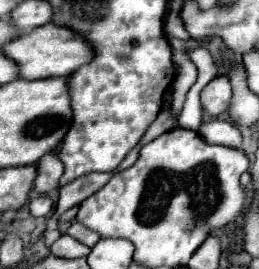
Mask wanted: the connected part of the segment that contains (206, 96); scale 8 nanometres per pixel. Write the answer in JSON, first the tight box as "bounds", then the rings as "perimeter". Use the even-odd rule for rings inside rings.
{"bounds":[200,75,232,117],"perimeter":[[[218,75],[214,77],[200,93],[200,99],[202,99],[202,107],[208,115],[212,117],[218,117],[220,113],[226,111],[228,107],[228,101],[230,101],[230,95],[232,95],[232,87],[230,87],[230,81],[226,75]]]}

